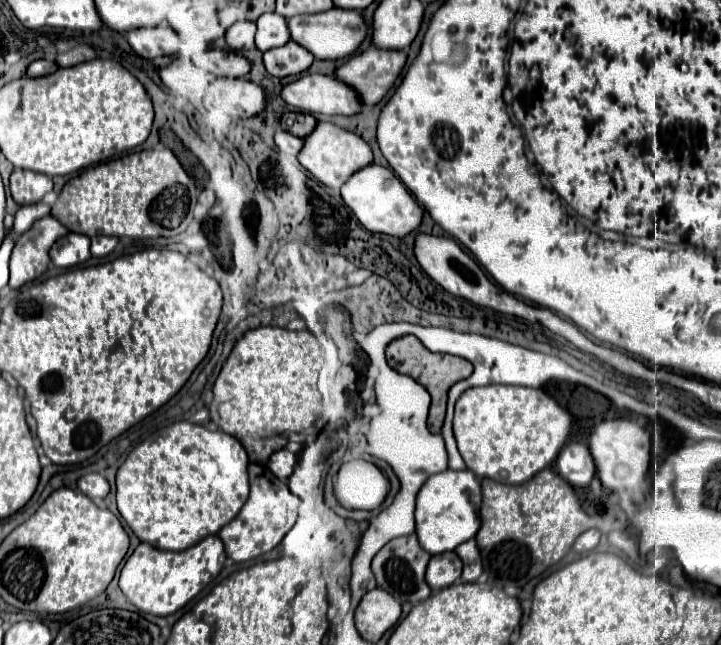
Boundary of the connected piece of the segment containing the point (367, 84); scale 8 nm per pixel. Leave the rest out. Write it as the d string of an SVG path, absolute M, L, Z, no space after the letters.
M368 48L344 62L336 74L340 80L352 84L352 88L356 86L364 106L374 106L390 92L406 64L406 58L408 56L402 50Z

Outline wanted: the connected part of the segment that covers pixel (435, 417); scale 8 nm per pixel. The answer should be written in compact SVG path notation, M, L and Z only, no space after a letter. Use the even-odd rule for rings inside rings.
M402 336L394 342L390 342L388 348L386 348L386 358L388 358L388 364L396 372L414 378L416 382L420 382L430 392L432 406L430 406L430 416L428 416L428 428L430 428L430 432L438 434L442 430L442 424L444 424L446 400L448 400L450 386L460 382L460 380L466 380L474 372L474 366L468 360L456 358L452 354L434 354L434 352L430 352L416 336Z

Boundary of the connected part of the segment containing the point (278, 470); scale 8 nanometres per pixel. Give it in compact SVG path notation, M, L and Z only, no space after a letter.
M278 450L268 460L268 468L280 480L288 480L290 478L290 474L294 470L294 464L296 464L296 454L292 454L290 450Z

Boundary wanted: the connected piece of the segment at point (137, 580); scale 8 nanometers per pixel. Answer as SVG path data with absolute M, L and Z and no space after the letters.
M208 536L200 544L194 544L192 548L182 552L166 552L142 542L126 560L120 572L120 590L140 612L168 616L180 610L204 586L208 586L220 574L224 560L226 552L218 536Z

